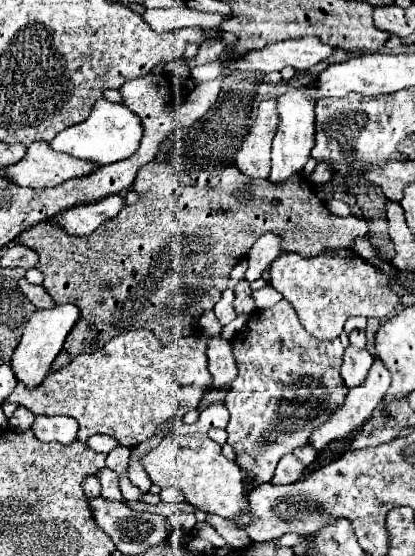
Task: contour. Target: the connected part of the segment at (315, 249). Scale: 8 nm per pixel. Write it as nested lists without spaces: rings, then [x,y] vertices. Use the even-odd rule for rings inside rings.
[[[150,161],[138,171],[134,181],[134,191],[140,193],[140,199],[126,205],[116,217],[104,221],[92,235],[68,235],[54,221],[38,223],[20,233],[18,241],[32,247],[40,255],[36,269],[44,275],[44,287],[52,299],[56,303],[74,303],[80,307],[78,325],[74,325],[70,337],[66,337],[66,345],[62,347],[62,353],[58,355],[58,361],[54,361],[52,369],[58,371],[76,355],[100,349],[122,331],[150,329],[162,345],[168,345],[184,335],[196,335],[198,317],[204,311],[214,309],[220,301],[222,291],[230,281],[230,271],[236,267],[236,261],[246,257],[248,249],[262,235],[262,231],[278,233],[284,239],[284,251],[296,251],[304,257],[312,257],[324,249],[348,247],[354,237],[368,233],[364,217],[350,215],[342,219],[332,215],[306,182],[296,175],[280,184],[270,185],[270,181],[242,177],[234,165],[214,171],[176,171],[166,161]],[[168,221],[174,221],[174,225],[170,225],[170,233],[166,233],[166,237],[150,237],[150,231],[166,231],[164,223]]]

